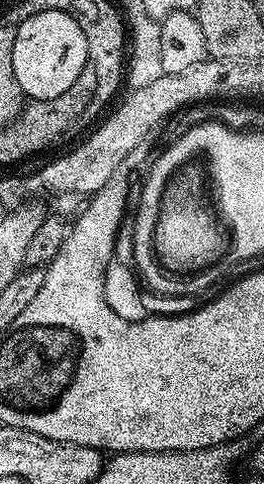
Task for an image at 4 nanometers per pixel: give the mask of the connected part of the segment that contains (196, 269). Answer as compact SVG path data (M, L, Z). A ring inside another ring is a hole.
M192 162L167 183L155 227L155 254L168 273L198 274L210 269L229 248L229 236L209 199L204 169Z

